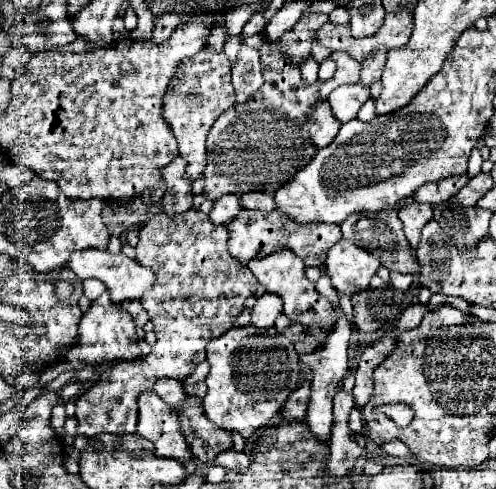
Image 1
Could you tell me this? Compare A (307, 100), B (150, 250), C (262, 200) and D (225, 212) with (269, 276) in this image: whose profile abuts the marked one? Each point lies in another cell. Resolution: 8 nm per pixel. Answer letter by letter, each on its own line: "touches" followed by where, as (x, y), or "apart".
A: apart
B: touches (252, 273)
C: apart
D: apart

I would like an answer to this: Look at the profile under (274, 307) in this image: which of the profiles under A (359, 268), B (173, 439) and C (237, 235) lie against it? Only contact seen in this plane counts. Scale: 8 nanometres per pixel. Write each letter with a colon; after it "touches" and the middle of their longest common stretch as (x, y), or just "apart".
A: apart
B: apart
C: apart

